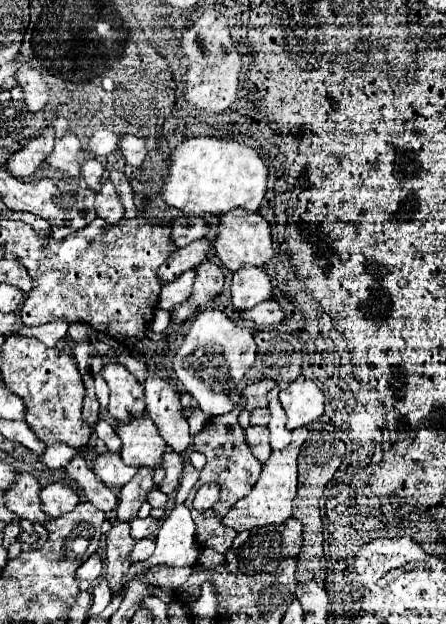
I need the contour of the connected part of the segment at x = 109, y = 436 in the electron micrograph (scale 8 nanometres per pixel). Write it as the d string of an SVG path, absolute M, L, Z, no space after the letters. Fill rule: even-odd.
M99 420L99 422L95 424L95 434L107 444L107 448L109 448L111 452L119 454L119 450L121 450L121 440L119 440L119 436L115 434L115 428L113 428L109 422Z

